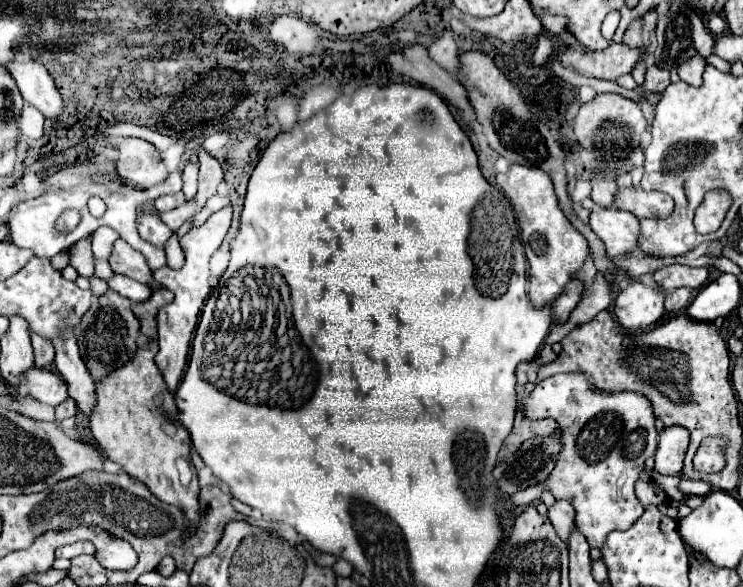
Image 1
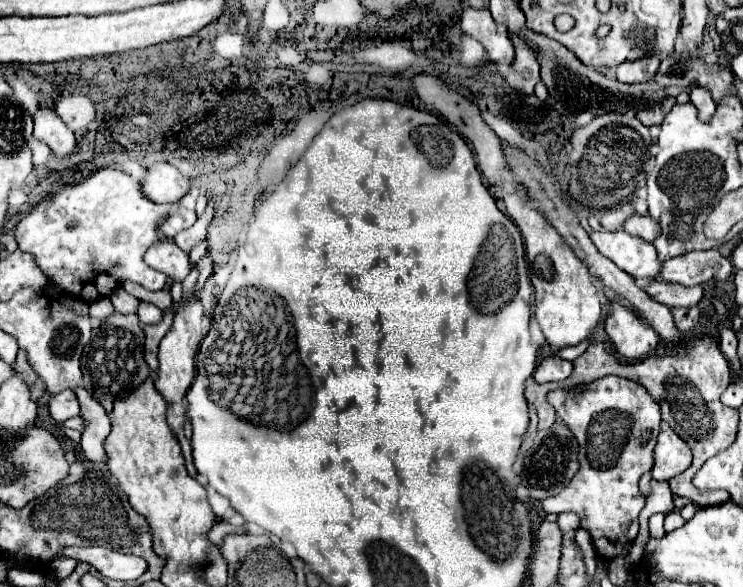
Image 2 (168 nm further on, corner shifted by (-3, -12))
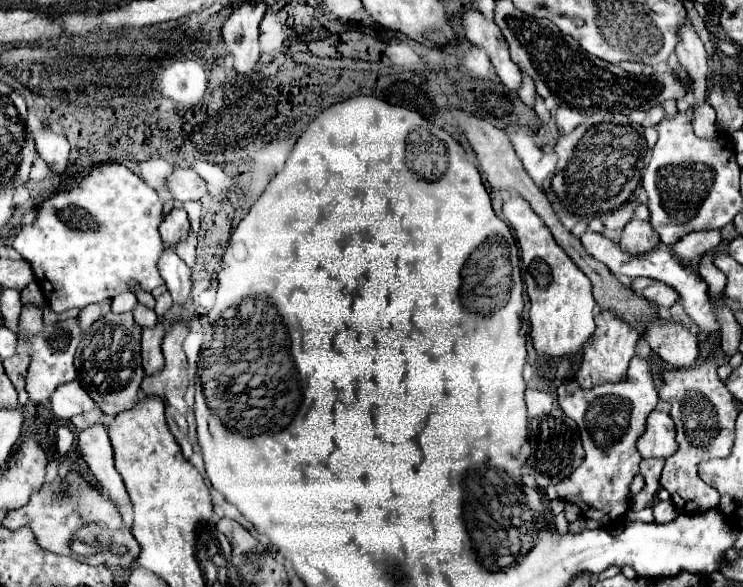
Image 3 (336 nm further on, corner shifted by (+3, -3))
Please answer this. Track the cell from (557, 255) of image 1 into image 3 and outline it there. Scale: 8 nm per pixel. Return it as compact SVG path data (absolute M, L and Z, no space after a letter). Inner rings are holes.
M510 195L502 207L504 221L514 229L522 255L522 277L530 297L530 337L540 355L560 359L582 351L594 333L594 297L590 279L554 243L552 233L520 195Z

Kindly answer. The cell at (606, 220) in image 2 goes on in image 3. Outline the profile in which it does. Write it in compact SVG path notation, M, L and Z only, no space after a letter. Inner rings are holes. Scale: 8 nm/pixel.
M628 201L628 203L622 205L618 211L612 211L612 213L602 215L602 223L604 223L604 227L610 229L610 231L614 231L614 229L620 231L620 229L624 229L626 223L632 219L636 205L638 205L638 201Z

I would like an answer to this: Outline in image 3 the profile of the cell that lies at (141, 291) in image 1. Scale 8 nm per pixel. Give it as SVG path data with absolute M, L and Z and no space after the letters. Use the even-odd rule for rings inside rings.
M136 305L136 309L134 309L134 319L136 319L136 323L138 323L140 327L154 327L154 325L158 323L156 313L154 313L152 309L144 307L144 305Z

